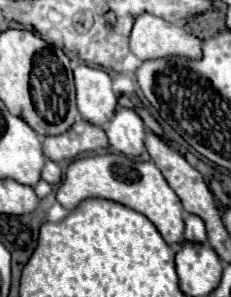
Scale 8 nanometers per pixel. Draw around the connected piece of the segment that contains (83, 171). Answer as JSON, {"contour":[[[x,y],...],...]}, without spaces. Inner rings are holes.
{"contour":[[[103,154],[103,156],[87,156],[69,164],[63,184],[57,190],[57,202],[69,212],[75,210],[87,198],[105,198],[117,204],[123,204],[131,210],[147,216],[153,226],[159,230],[163,240],[171,246],[183,240],[183,206],[179,196],[171,190],[161,170],[153,162],[135,162],[125,154]]]}

